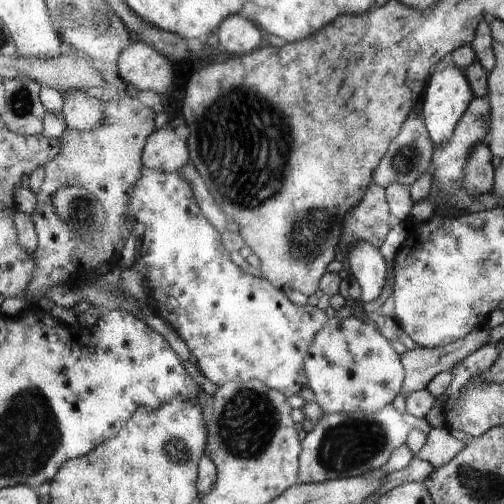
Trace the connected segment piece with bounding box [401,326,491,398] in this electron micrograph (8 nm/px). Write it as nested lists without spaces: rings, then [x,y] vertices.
[[[475,328],[466,334],[463,339],[455,343],[429,349],[416,346],[406,349],[401,354],[406,372],[406,380],[403,386],[404,397],[411,392],[427,388],[433,376],[444,371],[450,371],[457,363],[463,360],[475,350],[487,343],[491,329]]]

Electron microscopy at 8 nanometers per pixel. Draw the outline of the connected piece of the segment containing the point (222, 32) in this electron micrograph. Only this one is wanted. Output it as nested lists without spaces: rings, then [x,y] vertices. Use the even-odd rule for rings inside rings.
[[[232,15],[218,27],[220,49],[228,56],[248,54],[260,46],[262,34],[251,17]]]

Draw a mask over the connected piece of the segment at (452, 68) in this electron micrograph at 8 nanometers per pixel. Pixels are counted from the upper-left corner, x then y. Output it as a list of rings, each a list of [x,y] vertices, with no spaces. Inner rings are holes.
[[[451,56],[447,57],[448,60],[441,60],[435,64],[419,110],[419,114],[426,121],[427,131],[435,147],[447,143],[452,138],[459,120],[466,114],[467,108],[475,98],[464,72],[451,61]]]

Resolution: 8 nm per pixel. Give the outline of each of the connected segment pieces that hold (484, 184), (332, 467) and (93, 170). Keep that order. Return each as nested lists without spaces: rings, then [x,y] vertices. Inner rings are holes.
[[[482,140],[470,154],[462,188],[470,194],[490,194],[494,186],[495,168],[492,165],[492,154],[486,140]]]
[[[387,404],[372,415],[366,411],[325,414],[303,440],[300,484],[318,484],[377,471],[399,446],[407,442],[410,432],[417,430],[427,434],[430,429],[426,419],[410,413],[402,414],[392,404]]]
[[[121,93],[117,98],[102,101],[102,108],[106,118],[103,123],[92,131],[79,131],[67,128],[60,137],[62,140],[62,148],[57,155],[44,166],[45,179],[41,185],[36,197],[36,211],[32,213],[31,219],[37,232],[37,247],[33,252],[36,265],[34,279],[27,288],[29,295],[42,298],[44,292],[51,286],[57,285],[62,291],[67,289],[82,288],[88,285],[94,285],[98,280],[111,270],[114,265],[118,265],[122,248],[126,242],[126,238],[130,236],[131,227],[130,220],[130,202],[131,193],[136,186],[136,181],[142,178],[142,170],[144,169],[142,158],[142,148],[147,144],[146,138],[150,138],[154,134],[154,112],[150,107],[146,108],[135,95]],[[76,185],[77,187],[89,190],[102,203],[106,213],[106,228],[102,230],[102,238],[100,238],[100,246],[94,248],[94,242],[82,242],[77,234],[74,234],[66,222],[60,220],[56,213],[52,210],[52,195],[59,188]]]

